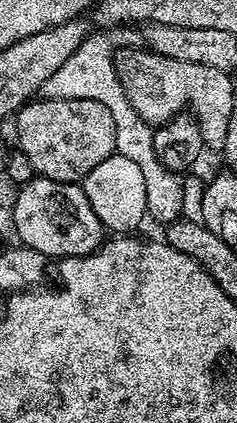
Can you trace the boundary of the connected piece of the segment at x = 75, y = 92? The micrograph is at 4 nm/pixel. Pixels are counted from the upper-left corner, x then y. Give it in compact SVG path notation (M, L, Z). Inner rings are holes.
M112 28L107 32L92 32L87 38L84 38L78 48L74 48L72 55L64 64L44 84L40 86L39 93L45 98L65 98L66 100L98 100L98 104L102 104L105 108L110 108L110 116L114 116L114 140L116 141L116 153L121 154L132 163L138 164L139 171L142 172L143 179L146 184L146 210L147 217L153 218L156 222L167 224L177 221L181 217L180 209L184 206L184 182L183 177L179 173L167 170L162 163L159 162L158 156L155 155L153 127L140 119L138 112L134 112L134 108L130 104L130 100L126 100L126 92L122 88L122 84L118 80L118 72L116 71L115 57L118 51L125 44L132 44L137 40L138 34L132 28Z

